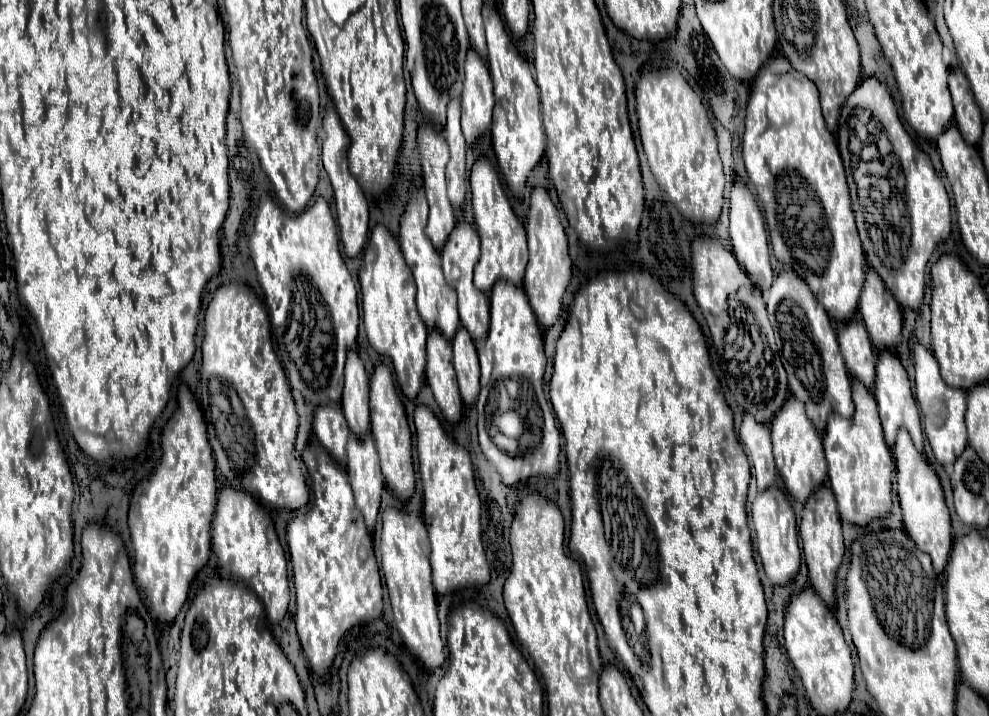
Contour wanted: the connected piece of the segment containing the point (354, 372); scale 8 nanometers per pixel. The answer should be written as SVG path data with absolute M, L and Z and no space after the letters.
M349 351L347 355L341 407L349 429L361 439L369 431L369 377L357 351Z

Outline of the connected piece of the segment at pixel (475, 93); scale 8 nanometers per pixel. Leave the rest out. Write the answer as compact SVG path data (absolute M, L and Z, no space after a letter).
M469 49L465 61L465 83L461 95L461 129L467 145L473 145L491 127L493 83L483 59Z

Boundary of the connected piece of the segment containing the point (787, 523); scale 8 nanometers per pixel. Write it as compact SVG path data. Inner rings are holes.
M775 485L767 491L759 493L751 505L751 519L757 533L757 553L761 557L765 575L771 579L773 585L785 585L791 579L797 577L799 565L801 565L801 551L797 541L797 529L795 529L795 513L787 497L781 489Z

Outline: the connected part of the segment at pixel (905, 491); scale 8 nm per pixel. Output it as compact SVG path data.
M901 429L897 435L893 455L897 465L897 495L901 501L905 531L909 539L917 545L917 549L925 551L931 557L933 569L937 571L937 575L941 575L945 571L945 563L949 561L949 551L951 551L951 519L949 519L949 509L945 505L939 477L929 467L927 459L917 453L905 429Z

